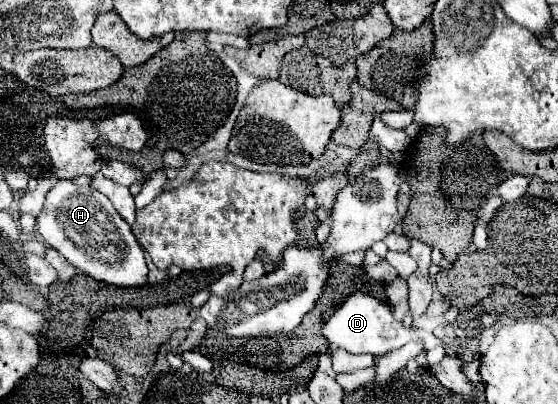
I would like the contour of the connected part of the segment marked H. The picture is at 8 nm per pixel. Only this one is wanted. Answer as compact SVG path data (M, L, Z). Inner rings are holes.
M59 179L53 189L49 189L45 205L41 215L37 217L37 231L41 237L47 241L49 247L53 247L57 253L61 253L81 275L105 283L105 285L115 285L115 287L125 287L125 289L139 289L147 285L147 263L141 245L137 243L129 223L117 213L113 203L99 193L93 187L79 187L69 179Z

